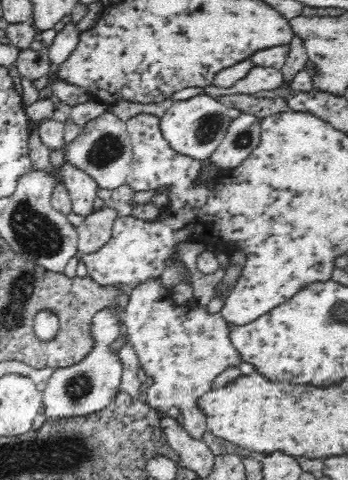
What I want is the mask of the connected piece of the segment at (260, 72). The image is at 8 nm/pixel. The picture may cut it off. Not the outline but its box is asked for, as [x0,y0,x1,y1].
[201,66,284,98]

